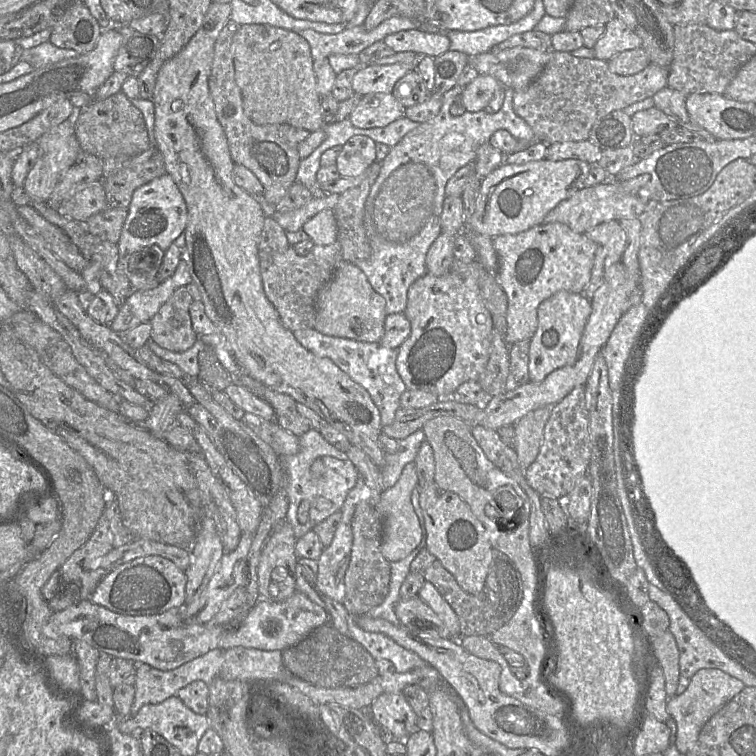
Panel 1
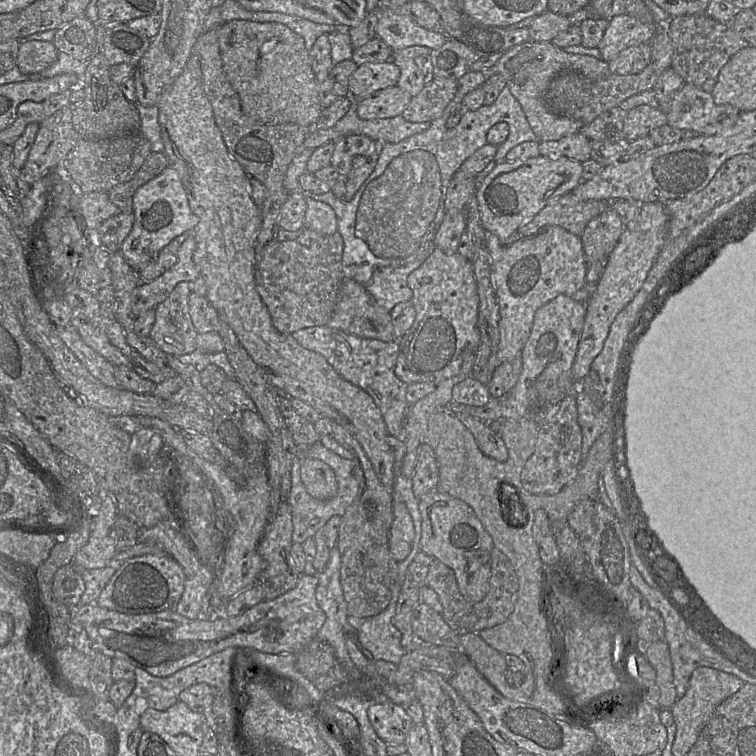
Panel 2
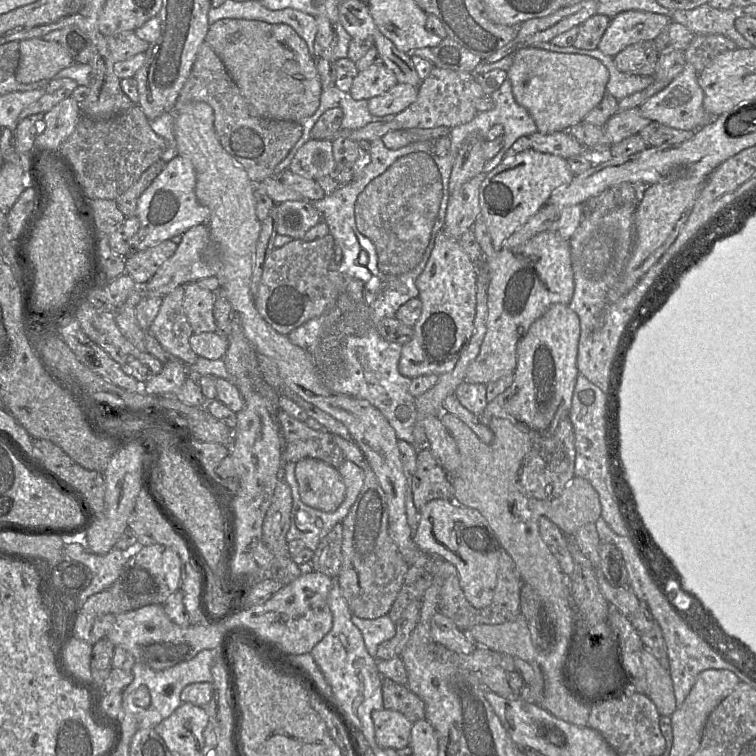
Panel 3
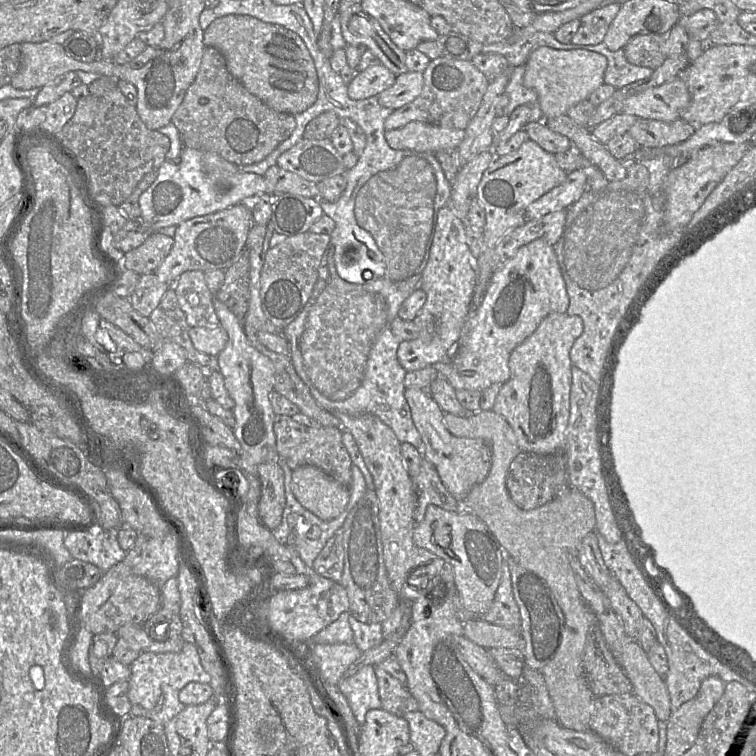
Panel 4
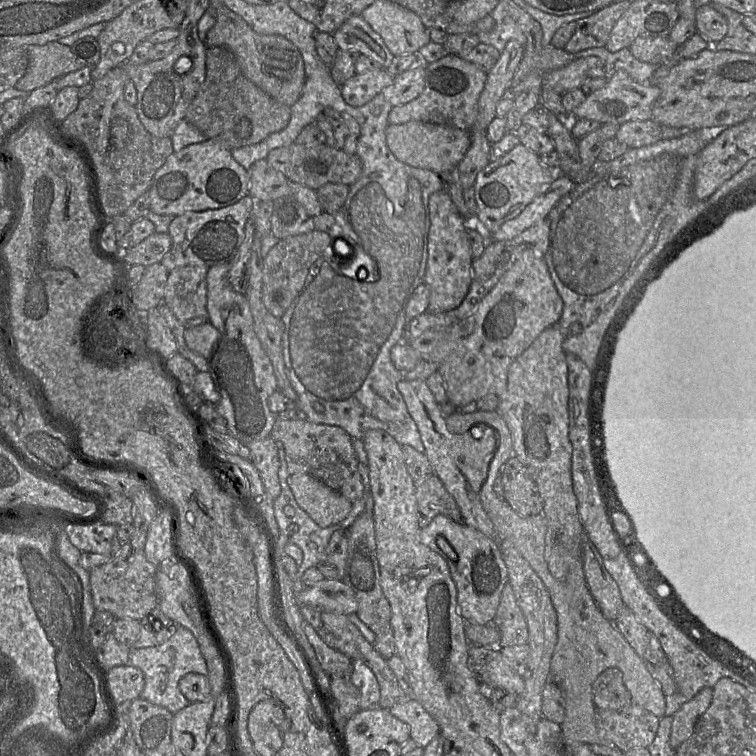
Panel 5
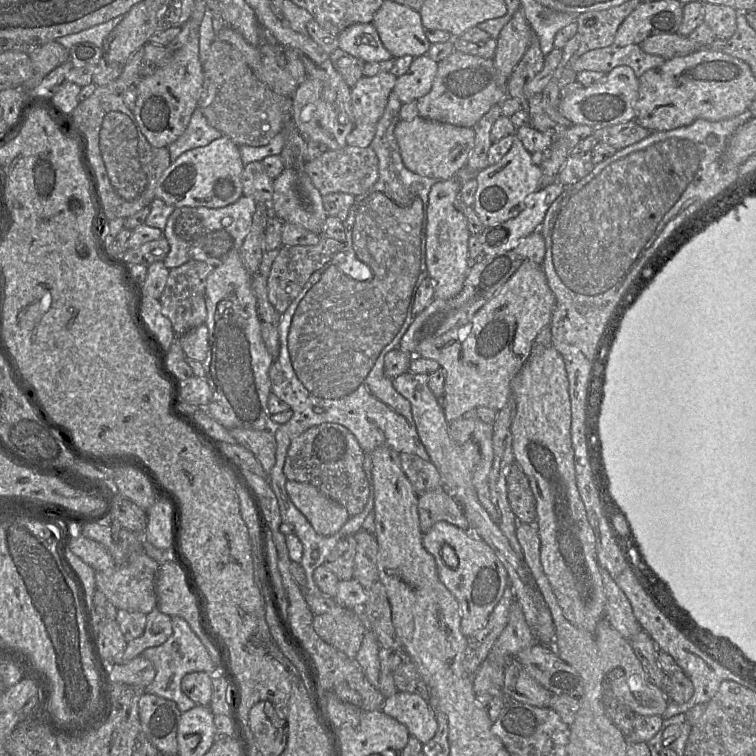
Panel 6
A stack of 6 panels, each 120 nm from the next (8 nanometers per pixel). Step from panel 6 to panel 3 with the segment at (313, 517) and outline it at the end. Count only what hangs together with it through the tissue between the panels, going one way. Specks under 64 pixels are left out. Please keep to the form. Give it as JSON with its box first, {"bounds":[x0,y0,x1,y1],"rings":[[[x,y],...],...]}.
{"bounds":[295,459,346,512],"rings":[[[302,459],[295,464],[301,501],[308,507],[334,512],[344,501],[346,487],[336,468],[317,460]]]}

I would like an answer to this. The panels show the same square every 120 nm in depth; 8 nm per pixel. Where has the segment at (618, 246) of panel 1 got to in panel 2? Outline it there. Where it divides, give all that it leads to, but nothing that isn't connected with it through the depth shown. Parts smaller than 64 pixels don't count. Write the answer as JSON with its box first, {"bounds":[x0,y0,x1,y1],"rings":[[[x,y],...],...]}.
{"bounds":[580,206,624,270],"rings":[[[611,206],[587,224],[584,232],[580,237],[584,247],[587,270],[588,265],[593,262],[605,263],[606,266],[608,257],[610,256],[614,247],[617,245],[623,230],[624,225],[621,217]]]}

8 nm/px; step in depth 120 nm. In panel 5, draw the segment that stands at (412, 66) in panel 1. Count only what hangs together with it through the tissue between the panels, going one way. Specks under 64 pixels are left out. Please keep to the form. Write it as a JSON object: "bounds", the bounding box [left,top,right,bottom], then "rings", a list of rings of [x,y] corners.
{"bounds":[341,69,395,106],"rings":[[[386,69],[356,74],[341,86],[343,99],[350,106],[363,106],[380,94],[384,88],[392,85],[395,77]]]}

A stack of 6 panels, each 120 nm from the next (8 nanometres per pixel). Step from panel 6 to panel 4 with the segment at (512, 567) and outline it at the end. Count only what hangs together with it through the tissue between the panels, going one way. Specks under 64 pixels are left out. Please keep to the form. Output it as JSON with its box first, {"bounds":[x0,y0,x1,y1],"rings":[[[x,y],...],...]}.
{"bounds":[404,387,492,502],"rings":[[[408,387],[404,391],[404,395],[411,410],[413,423],[423,441],[423,449],[421,450],[423,458],[435,466],[444,486],[459,502],[462,502],[469,491],[487,477],[492,461],[491,448],[483,439],[456,437],[451,434],[444,422],[445,413],[427,389]]]}

